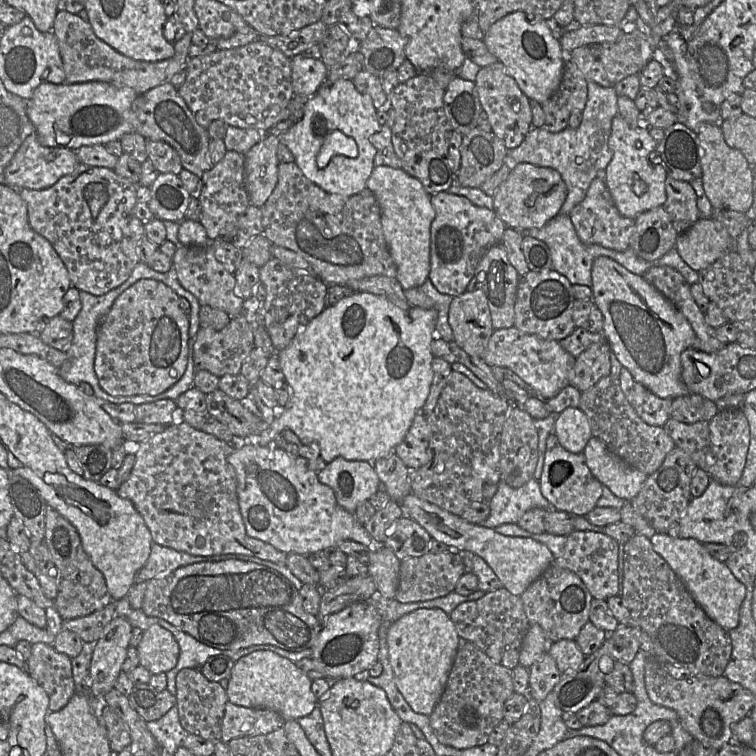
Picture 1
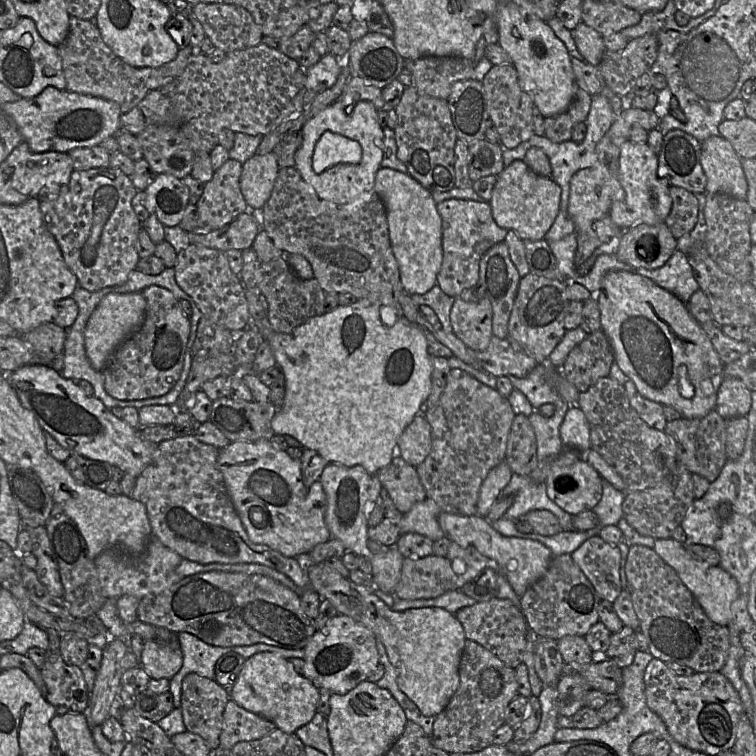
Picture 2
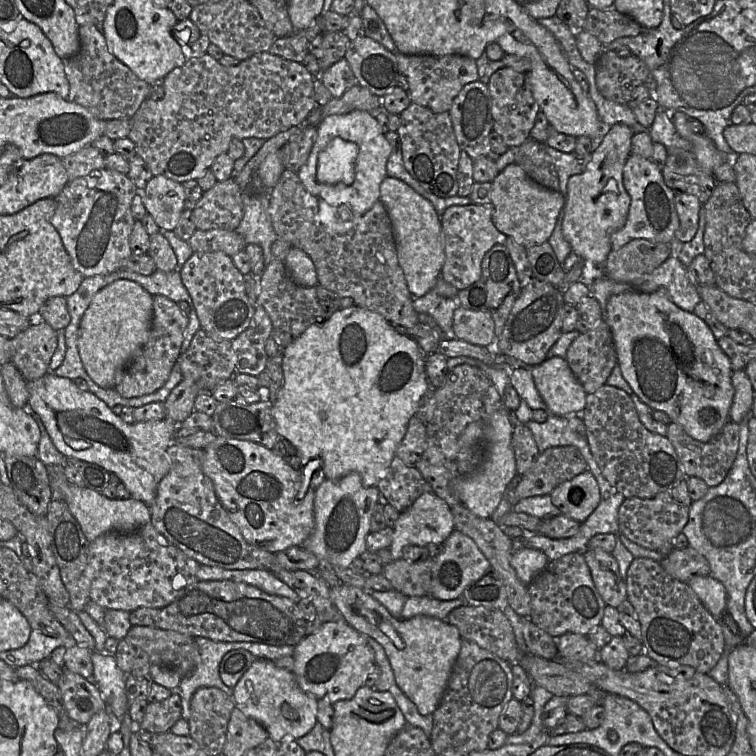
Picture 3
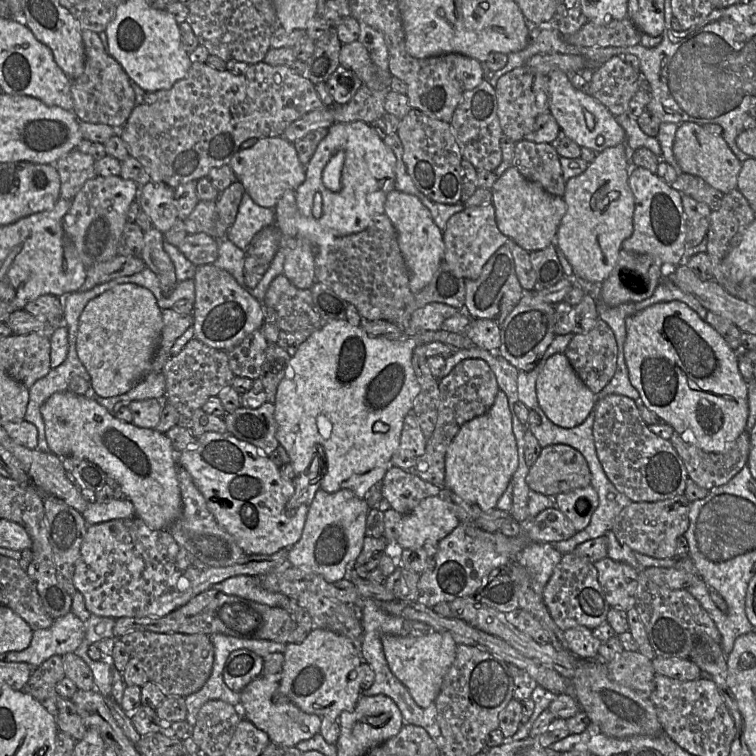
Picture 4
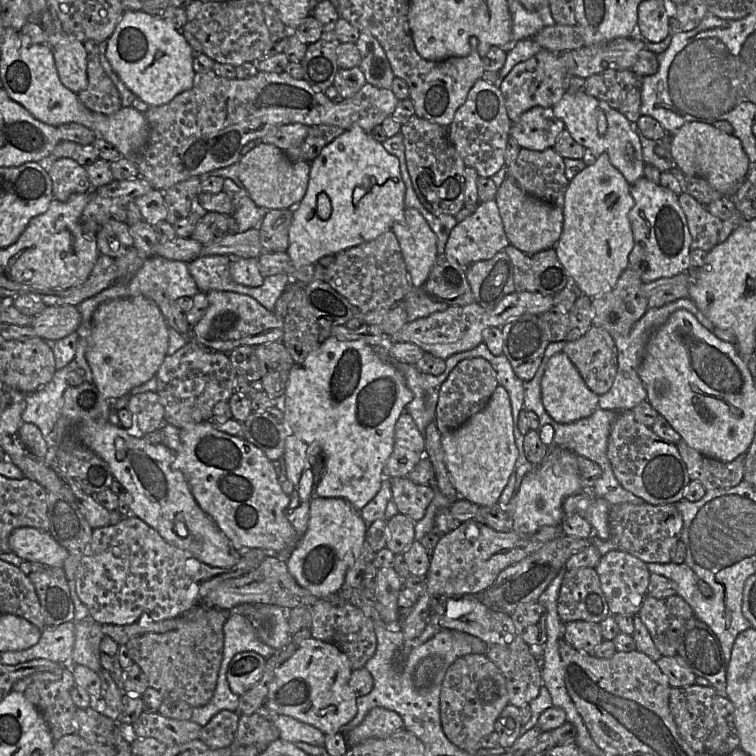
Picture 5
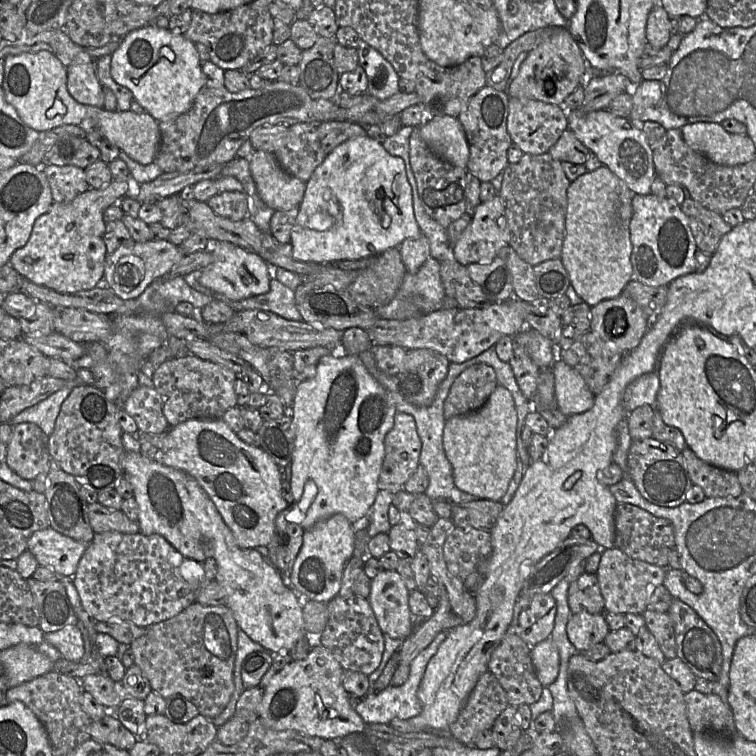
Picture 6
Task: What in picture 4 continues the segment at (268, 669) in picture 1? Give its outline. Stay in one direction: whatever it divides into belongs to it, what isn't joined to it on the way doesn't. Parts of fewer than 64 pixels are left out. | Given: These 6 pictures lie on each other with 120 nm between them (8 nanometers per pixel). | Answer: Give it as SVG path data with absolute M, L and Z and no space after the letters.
M260 675L240 692L240 712L257 728L269 736L271 742L296 746L299 742L312 738L320 732L322 718L317 714L306 713L280 691L275 678Z

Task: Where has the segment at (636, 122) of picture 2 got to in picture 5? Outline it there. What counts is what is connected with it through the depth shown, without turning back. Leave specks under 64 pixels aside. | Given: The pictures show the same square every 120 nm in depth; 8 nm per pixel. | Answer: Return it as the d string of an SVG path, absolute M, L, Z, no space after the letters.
M608 154L599 155L594 164L586 166L569 181L563 206L563 229L554 249L571 281L582 294L595 298L611 291L620 275L629 267L629 254L634 246L629 211L634 205L630 184L611 164Z

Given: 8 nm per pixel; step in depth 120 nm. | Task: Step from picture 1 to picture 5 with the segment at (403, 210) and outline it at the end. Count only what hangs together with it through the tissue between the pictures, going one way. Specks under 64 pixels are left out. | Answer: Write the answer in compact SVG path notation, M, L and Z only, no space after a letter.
M405 208L403 222L395 222L392 231L399 242L413 287L423 287L438 256L437 238L427 221L414 208Z

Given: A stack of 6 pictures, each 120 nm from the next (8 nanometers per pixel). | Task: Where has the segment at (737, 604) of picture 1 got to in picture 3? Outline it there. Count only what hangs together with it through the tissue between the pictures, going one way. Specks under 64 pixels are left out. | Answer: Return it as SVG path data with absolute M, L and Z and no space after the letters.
M710 575L694 576L687 584L709 613L716 620L723 620L723 614L727 612L727 592L724 585Z

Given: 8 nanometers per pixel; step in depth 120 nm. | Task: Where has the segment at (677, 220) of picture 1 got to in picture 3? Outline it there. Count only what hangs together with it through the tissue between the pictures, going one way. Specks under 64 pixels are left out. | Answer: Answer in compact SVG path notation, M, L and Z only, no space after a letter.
M676 192L674 201L679 217L679 227L675 233L675 241L689 242L698 230L699 212L703 204L696 196L684 192Z

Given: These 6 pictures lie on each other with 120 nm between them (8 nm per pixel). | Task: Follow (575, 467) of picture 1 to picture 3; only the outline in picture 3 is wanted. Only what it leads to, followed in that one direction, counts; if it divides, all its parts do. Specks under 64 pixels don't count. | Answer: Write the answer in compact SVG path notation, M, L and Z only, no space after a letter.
M589 470L563 482L550 496L561 514L580 523L585 522L600 503L598 483Z

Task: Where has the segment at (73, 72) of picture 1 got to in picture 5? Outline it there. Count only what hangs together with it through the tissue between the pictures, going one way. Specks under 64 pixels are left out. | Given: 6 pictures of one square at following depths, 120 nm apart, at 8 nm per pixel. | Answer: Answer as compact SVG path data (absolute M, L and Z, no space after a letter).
M86 40L88 86L77 94L89 110L110 115L122 108L120 94L100 63L99 43Z

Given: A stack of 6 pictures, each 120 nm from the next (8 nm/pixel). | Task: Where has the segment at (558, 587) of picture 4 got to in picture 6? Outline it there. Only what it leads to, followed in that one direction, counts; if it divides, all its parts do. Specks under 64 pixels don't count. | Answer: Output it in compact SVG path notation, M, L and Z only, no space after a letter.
M584 572L569 584L568 605L572 614L582 611L605 614L605 603L596 574Z

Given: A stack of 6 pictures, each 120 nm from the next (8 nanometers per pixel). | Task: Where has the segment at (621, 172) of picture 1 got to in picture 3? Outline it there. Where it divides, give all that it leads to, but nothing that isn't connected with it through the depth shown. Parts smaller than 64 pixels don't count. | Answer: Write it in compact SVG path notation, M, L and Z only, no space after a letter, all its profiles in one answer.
M630 154L623 169L623 184L631 203L625 225L611 236L612 250L617 250L634 239L672 244L679 227L674 201L676 192L666 185L661 169L651 159Z

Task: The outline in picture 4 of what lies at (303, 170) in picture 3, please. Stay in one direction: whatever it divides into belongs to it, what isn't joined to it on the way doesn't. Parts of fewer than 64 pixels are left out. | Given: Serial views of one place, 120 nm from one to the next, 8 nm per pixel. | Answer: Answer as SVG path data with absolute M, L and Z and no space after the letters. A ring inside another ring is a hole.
M355 121L334 123L328 128L327 135L320 141L316 151L306 166L304 182L295 190L296 204L300 214L313 217L313 198L320 192L323 212L319 225L330 229L336 236L347 236L365 230L380 214L385 213L384 204L388 193L395 189L396 156L371 125ZM338 152L345 153L342 168L341 190L332 192L322 182L322 172L328 161Z

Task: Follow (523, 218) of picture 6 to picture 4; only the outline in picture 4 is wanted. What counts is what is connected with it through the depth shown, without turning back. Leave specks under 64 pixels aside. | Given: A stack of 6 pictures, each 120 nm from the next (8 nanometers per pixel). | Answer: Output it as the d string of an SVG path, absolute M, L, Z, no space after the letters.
M517 142L511 164L526 179L541 185L548 193L564 196L566 183L560 156L550 143Z

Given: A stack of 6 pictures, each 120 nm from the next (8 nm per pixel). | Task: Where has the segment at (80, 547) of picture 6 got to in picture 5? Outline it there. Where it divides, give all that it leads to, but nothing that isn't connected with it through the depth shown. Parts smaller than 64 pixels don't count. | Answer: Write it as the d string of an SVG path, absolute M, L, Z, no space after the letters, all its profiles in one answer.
M32 527L14 529L8 542L11 552L23 561L40 562L47 567L62 567L68 556L67 550L48 531Z

